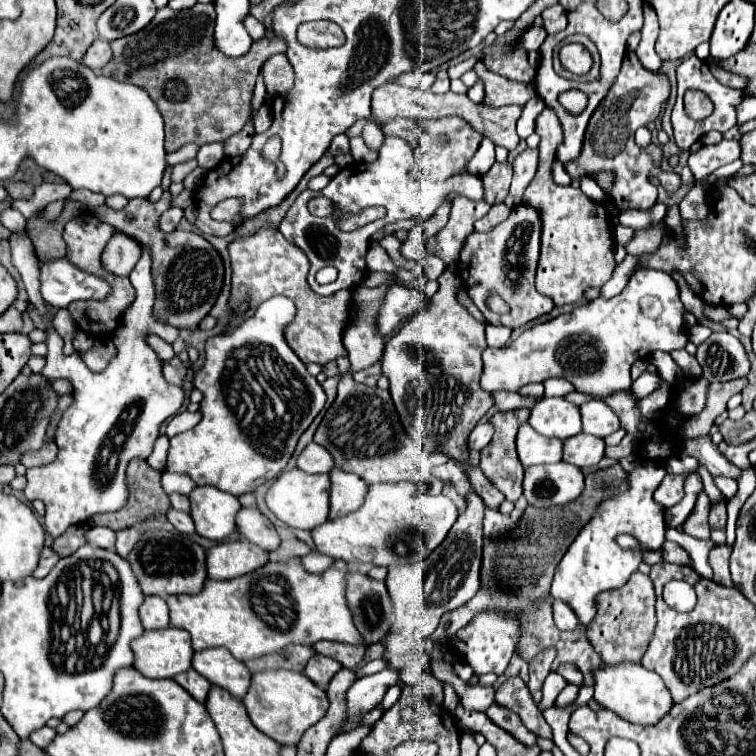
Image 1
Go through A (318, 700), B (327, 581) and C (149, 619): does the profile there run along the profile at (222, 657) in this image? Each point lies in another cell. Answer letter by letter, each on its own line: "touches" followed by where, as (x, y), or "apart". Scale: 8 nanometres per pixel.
A: touches (248, 686)
B: touches (222, 647)
C: apart

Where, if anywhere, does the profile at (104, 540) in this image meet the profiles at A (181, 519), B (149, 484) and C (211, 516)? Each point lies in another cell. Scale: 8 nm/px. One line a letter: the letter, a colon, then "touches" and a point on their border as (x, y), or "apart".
A: apart
B: touches (103, 525)
C: apart

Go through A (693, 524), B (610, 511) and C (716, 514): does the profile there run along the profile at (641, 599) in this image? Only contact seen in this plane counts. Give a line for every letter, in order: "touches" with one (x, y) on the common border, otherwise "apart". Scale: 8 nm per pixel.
A: apart
B: touches (605, 591)
C: apart

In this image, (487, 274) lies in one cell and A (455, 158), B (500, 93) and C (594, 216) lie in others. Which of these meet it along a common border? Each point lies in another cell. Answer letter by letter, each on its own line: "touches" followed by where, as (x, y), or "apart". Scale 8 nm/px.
A: apart
B: apart
C: touches (539, 253)

